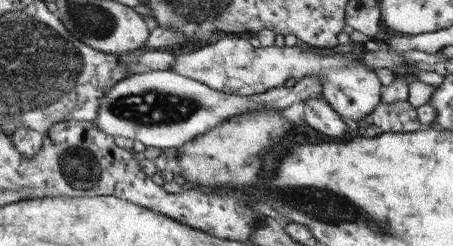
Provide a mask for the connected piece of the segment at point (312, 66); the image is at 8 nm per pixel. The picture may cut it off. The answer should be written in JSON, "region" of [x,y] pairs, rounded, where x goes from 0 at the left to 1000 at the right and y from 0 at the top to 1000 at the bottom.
{"region":[[[523,142],[497,146],[426,211],[389,220],[382,252],[369,280],[408,317],[435,325],[453,341],[466,366],[492,374],[492,382],[523,382],[523,390],[554,390],[576,382],[594,358],[620,354],[629,325],[664,325],[673,309],[691,309],[709,325],[709,378],[717,407],[748,476],[770,480],[779,492],[797,488],[823,439],[837,423],[839,374],[845,358],[837,337],[823,276],[792,252],[792,228],[801,203],[795,195],[779,211],[704,211],[695,191],[680,183],[642,187],[642,195],[611,187],[558,195],[545,163]]]}

